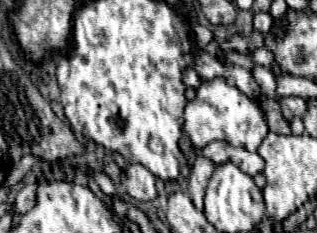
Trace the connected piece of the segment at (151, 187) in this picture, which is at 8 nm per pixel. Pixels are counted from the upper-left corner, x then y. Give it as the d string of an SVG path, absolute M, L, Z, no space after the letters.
M129 165L121 175L119 191L129 193L137 201L151 201L157 197L156 177L143 165Z

